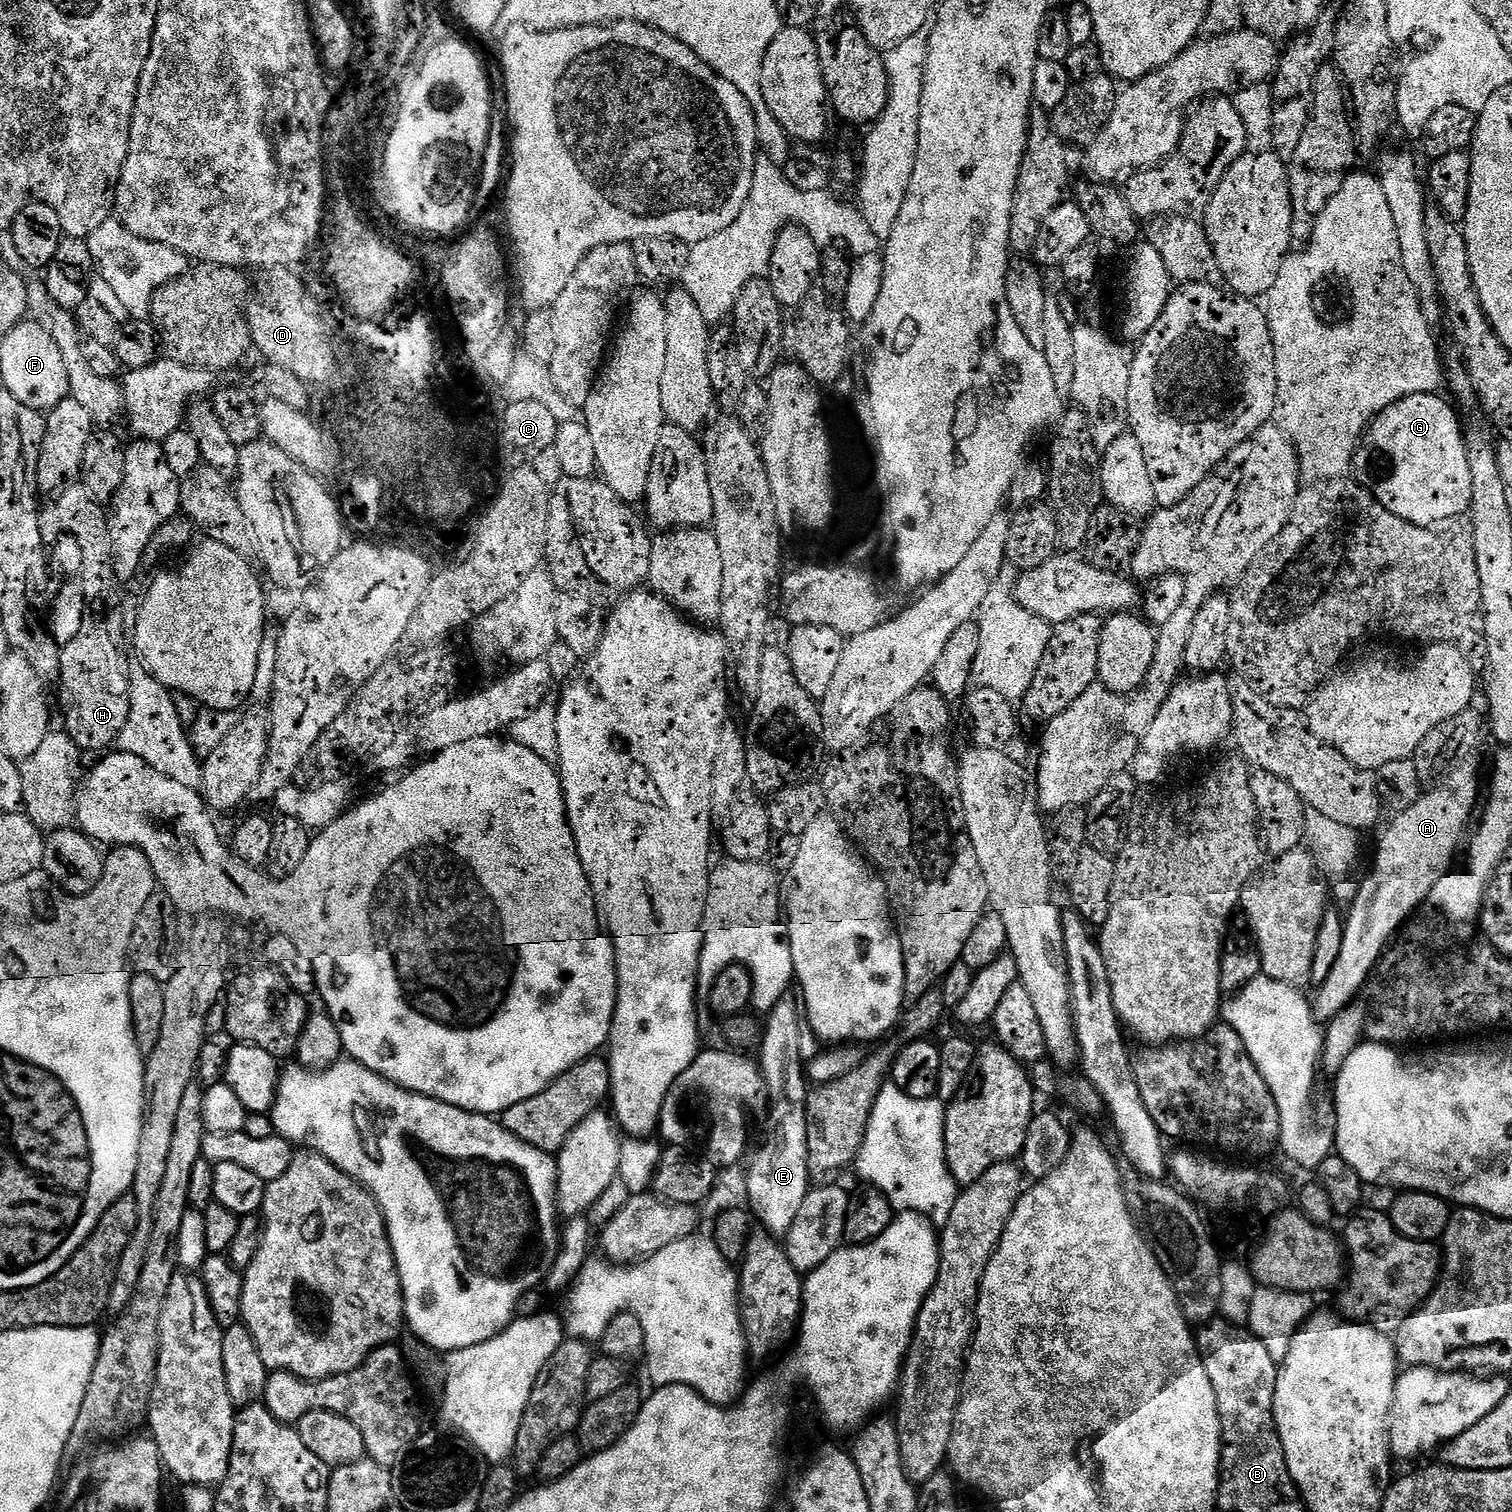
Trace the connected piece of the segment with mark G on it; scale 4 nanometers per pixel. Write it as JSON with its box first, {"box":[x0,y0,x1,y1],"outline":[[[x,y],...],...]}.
{"box":[1355,392,1472,528],"outline":[[[1427,392],[1394,402],[1374,417],[1356,449],[1355,479],[1390,514],[1420,528],[1451,522],[1472,507],[1472,479],[1462,420],[1460,424],[1457,409],[1442,397]]]}

